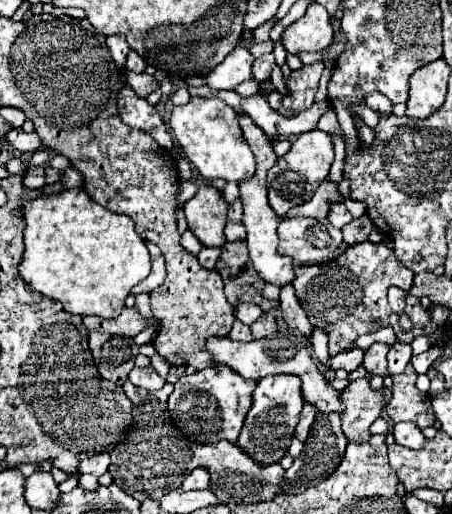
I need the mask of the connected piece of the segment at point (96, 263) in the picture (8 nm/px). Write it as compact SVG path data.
M63 190L55 196L41 196L25 204L25 252L19 264L19 276L25 280L31 292L39 292L51 300L63 304L69 314L115 318L125 308L125 298L131 288L145 280L151 272L151 260L145 242L135 232L133 220L115 214L97 204L85 190Z

